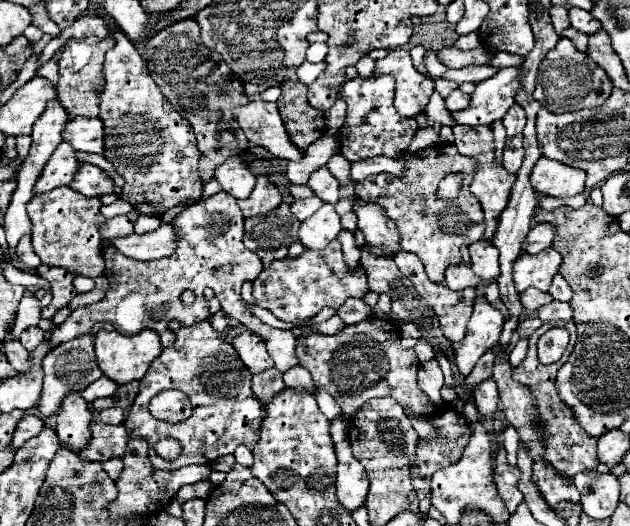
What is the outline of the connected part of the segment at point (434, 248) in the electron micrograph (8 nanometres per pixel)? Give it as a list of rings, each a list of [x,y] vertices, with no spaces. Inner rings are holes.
[[[438,143],[434,147],[422,149],[408,157],[406,161],[406,173],[402,177],[392,177],[388,173],[378,173],[370,175],[368,179],[356,183],[356,195],[364,201],[374,201],[386,209],[386,215],[394,219],[404,251],[416,253],[428,273],[428,279],[434,283],[440,283],[444,279],[444,269],[448,265],[458,265],[462,261],[460,257],[460,247],[464,245],[464,239],[468,235],[468,245],[470,241],[482,239],[484,233],[484,215],[478,199],[470,193],[468,185],[474,179],[474,173],[478,169],[478,163],[472,157],[460,155],[454,145]],[[446,171],[468,171],[466,175],[466,191],[462,193],[460,199],[452,201],[450,205],[468,205],[468,215],[464,213],[452,213],[448,207],[444,213],[436,213],[436,205],[446,205],[446,201],[436,199],[436,187],[440,179],[446,175]]]

